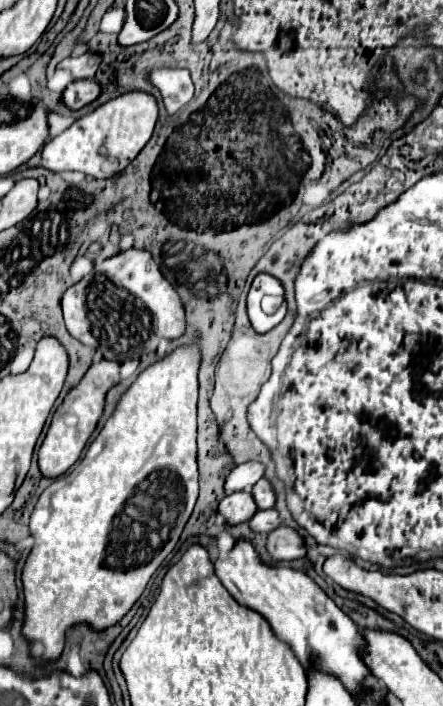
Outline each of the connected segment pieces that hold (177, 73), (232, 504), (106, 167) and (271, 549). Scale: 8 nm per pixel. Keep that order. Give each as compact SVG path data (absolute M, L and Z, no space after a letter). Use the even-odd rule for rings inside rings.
M159 68L151 74L153 84L161 90L163 104L169 114L175 114L179 108L183 108L193 98L193 80L189 70L169 70Z
M249 492L229 494L217 506L217 516L227 526L235 526L235 524L247 522L253 512L257 512L257 506L255 506L255 502L253 502Z
M129 90L97 106L89 116L77 118L43 148L45 168L51 172L79 170L93 178L111 178L121 172L149 142L157 122L157 100L143 90Z
M279 526L267 534L265 550L275 560L295 560L305 556L303 538L287 526Z

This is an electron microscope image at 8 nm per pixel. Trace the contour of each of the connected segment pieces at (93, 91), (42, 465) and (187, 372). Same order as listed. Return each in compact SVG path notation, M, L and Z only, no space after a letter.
M75 80L71 82L61 96L61 102L69 108L69 110L79 110L85 104L93 102L99 96L101 88L95 80Z
M101 358L99 362L93 362L87 374L81 378L81 382L65 396L61 406L57 406L51 426L47 430L47 436L39 448L39 470L45 478L59 478L63 476L79 458L83 446L87 444L91 432L97 426L97 420L103 414L103 404L105 404L105 394L111 386L119 382L119 364L109 362Z
M197 336L191 344L179 346L175 348L171 354L167 354L163 360L151 364L149 368L145 368L137 380L125 390L125 394L119 398L111 418L105 422L103 430L99 432L99 436L89 444L85 458L77 464L77 468L73 468L67 478L55 480L37 500L35 510L31 514L31 534L35 538L33 550L25 562L23 568L23 590L25 590L25 626L23 626L23 634L31 640L31 642L41 642L43 644L43 656L41 660L53 660L59 658L63 644L65 644L65 632L69 626L79 624L79 622L89 622L95 630L103 630L109 628L113 624L117 624L127 612L129 608L139 600L139 596L143 594L149 578L155 574L155 570L161 566L161 562L169 556L169 552L175 548L175 544L179 542L179 536L183 532L183 526L187 524L195 500L197 500L197 446L195 446L195 438L197 438L197 400L199 400L199 366L201 366L201 338Z

